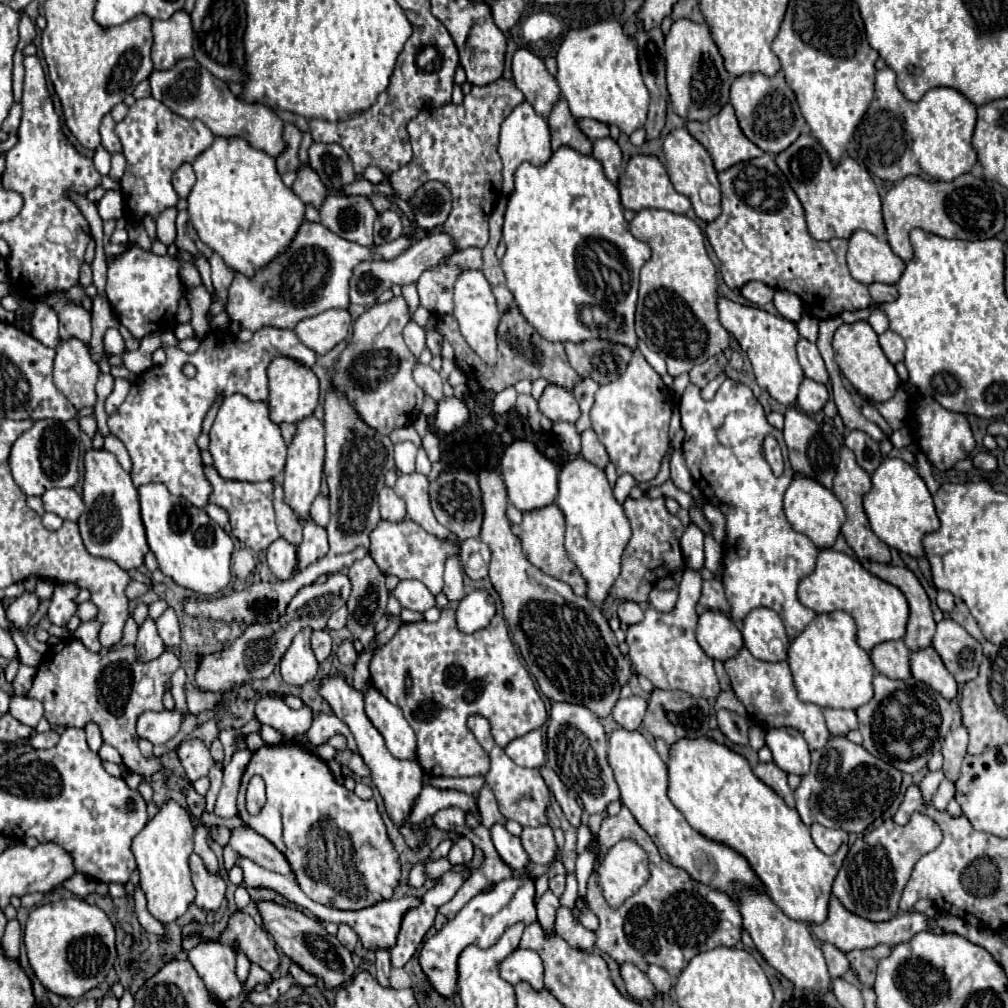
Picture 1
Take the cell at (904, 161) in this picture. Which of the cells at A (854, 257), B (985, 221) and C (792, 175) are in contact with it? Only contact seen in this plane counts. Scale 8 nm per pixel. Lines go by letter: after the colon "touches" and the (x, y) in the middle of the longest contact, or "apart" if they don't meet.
A: apart
B: touches (932, 181)
C: touches (863, 166)

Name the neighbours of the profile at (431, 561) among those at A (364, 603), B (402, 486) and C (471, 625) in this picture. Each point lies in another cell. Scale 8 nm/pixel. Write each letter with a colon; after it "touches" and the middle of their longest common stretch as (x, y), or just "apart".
A: touches (377, 565)
B: touches (432, 534)
C: apart

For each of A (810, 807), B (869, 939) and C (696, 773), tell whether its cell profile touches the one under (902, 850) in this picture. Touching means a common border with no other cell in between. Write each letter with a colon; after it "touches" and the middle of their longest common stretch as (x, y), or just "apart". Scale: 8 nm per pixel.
A: touches (866, 830)
B: touches (860, 916)
C: touches (839, 869)

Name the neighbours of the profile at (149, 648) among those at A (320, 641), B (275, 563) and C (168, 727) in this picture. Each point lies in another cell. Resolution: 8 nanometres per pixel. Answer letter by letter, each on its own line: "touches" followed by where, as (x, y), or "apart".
A: apart
B: apart
C: apart

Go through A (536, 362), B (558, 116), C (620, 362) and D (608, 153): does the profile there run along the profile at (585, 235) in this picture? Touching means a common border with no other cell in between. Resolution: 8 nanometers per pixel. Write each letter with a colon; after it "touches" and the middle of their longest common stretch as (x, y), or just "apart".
A: touches (534, 328)
B: touches (574, 149)
C: touches (602, 339)
D: touches (603, 171)

